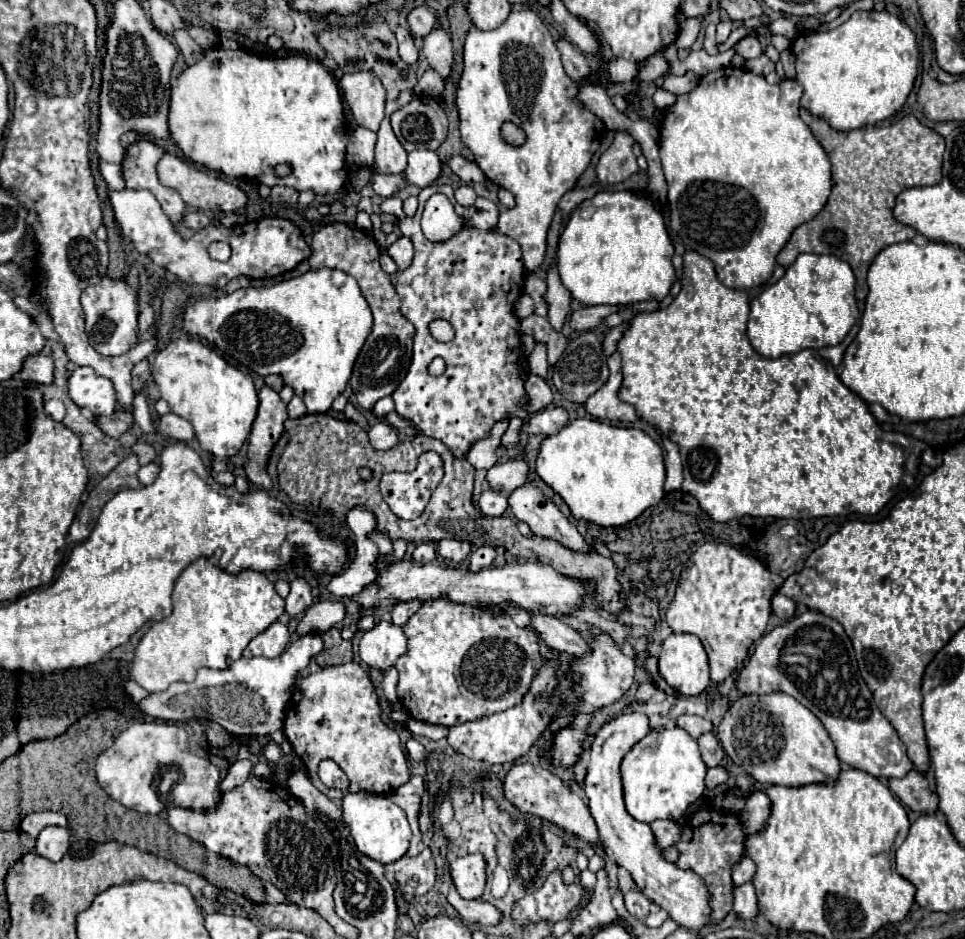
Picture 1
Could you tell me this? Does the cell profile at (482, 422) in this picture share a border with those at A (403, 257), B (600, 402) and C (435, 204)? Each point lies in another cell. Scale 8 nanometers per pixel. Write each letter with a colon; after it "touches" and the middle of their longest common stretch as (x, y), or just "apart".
A: touches (413, 251)
B: apart
C: touches (454, 211)

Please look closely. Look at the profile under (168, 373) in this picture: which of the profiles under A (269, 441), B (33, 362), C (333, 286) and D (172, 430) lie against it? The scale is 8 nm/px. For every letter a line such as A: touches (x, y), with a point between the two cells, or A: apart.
A: touches (255, 417)
B: apart
C: touches (200, 339)
D: touches (187, 420)

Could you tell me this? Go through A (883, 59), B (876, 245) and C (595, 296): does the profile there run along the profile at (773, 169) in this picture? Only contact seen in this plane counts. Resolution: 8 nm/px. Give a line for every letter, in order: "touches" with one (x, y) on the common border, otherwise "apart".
A: touches (802, 91)
B: touches (831, 176)
C: touches (668, 228)

